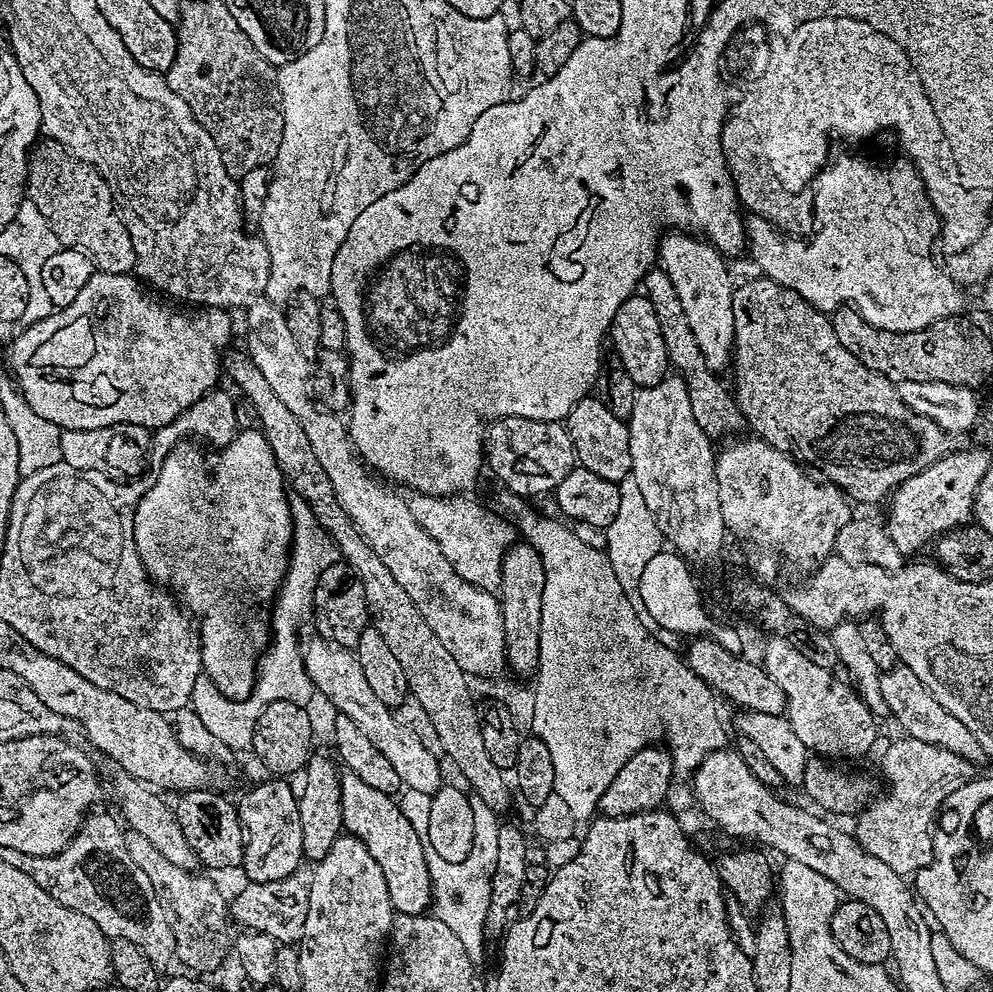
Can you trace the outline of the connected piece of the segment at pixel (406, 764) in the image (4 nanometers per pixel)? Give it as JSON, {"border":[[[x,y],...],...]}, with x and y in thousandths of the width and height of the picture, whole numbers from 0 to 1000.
{"border":[[[317,639],[304,650],[306,671],[311,677],[317,693],[327,694],[338,706],[347,706],[360,714],[362,725],[375,741],[376,746],[395,765],[395,770],[402,779],[404,787],[410,793],[420,794],[426,798],[438,798],[444,793],[443,766],[431,755],[431,750],[419,738],[414,738],[401,723],[396,715],[377,700],[373,688],[369,685],[369,679],[363,670],[363,662],[352,653],[347,653],[341,648],[335,647],[325,640]]]}

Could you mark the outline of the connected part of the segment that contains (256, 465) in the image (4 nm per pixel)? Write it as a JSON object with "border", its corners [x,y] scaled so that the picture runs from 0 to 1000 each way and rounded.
{"border":[[[261,430],[258,431],[250,431],[248,433],[246,431],[239,434],[235,443],[223,451],[220,458],[220,466],[217,468],[205,468],[205,464],[201,464],[201,460],[197,460],[197,456],[193,456],[193,452],[179,452],[174,447],[173,450],[177,453],[177,456],[173,456],[172,463],[165,465],[162,480],[156,481],[144,493],[142,506],[135,518],[135,542],[137,543],[137,553],[145,568],[145,574],[148,575],[150,581],[158,589],[172,591],[176,594],[180,604],[187,610],[188,616],[194,622],[199,623],[201,667],[204,676],[212,682],[219,692],[238,704],[249,703],[258,690],[260,670],[264,665],[262,656],[265,655],[266,648],[268,648],[267,653],[271,648],[270,633],[266,630],[266,625],[262,622],[262,617],[258,612],[261,609],[268,608],[270,604],[273,606],[281,598],[283,589],[286,588],[286,580],[290,576],[292,553],[295,551],[296,519],[294,520],[293,514],[290,513],[290,500],[286,497],[288,480],[282,471],[281,465],[278,464],[277,457],[274,456],[274,452],[270,449],[269,439]]]}

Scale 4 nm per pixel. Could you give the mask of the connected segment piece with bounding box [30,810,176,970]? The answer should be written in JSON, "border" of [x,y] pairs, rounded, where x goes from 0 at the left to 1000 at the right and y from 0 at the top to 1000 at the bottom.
{"border":[[[98,817],[90,818],[88,822],[86,822],[85,827],[81,830],[81,834],[77,836],[76,843],[74,843],[73,846],[69,847],[68,850],[65,851],[59,858],[51,861],[33,862],[31,864],[32,872],[30,872],[30,878],[32,882],[36,884],[38,890],[40,890],[40,892],[44,894],[50,902],[54,905],[58,905],[58,909],[62,909],[66,913],[70,913],[72,915],[87,921],[89,925],[100,933],[106,944],[119,948],[130,948],[131,950],[135,950],[145,959],[145,961],[149,963],[149,968],[152,969],[158,977],[164,978],[169,971],[174,971],[177,963],[177,938],[175,934],[175,928],[165,908],[162,907],[161,902],[155,897],[155,893],[151,889],[151,885],[147,885],[147,881],[143,877],[143,873],[139,873],[139,869],[135,869],[135,865],[131,865],[131,857],[129,856],[129,850],[125,844],[126,836],[124,834],[121,835],[122,828],[120,826],[117,828],[116,825],[109,819],[97,818]]]}

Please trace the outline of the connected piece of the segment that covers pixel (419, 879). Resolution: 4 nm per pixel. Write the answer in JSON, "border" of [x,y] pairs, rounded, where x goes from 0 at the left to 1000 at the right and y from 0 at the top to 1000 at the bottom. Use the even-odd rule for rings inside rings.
{"border":[[[343,777],[342,795],[347,836],[362,844],[385,873],[396,916],[409,921],[427,919],[435,911],[436,901],[428,844],[403,816],[400,803],[394,797],[375,791],[363,778]]]}

